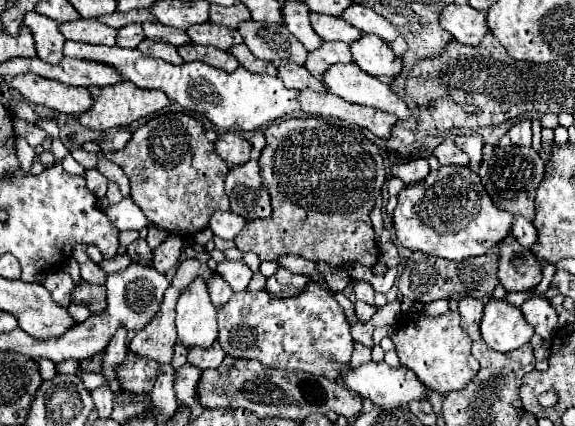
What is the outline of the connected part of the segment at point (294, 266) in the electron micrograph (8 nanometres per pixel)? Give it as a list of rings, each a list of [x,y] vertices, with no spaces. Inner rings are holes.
[[[283,256],[283,258],[277,258],[275,260],[279,264],[279,268],[285,268],[285,270],[291,270],[295,274],[309,274],[313,282],[321,282],[323,276],[319,274],[319,270],[315,268],[315,262],[311,260],[305,260],[301,256]]]

